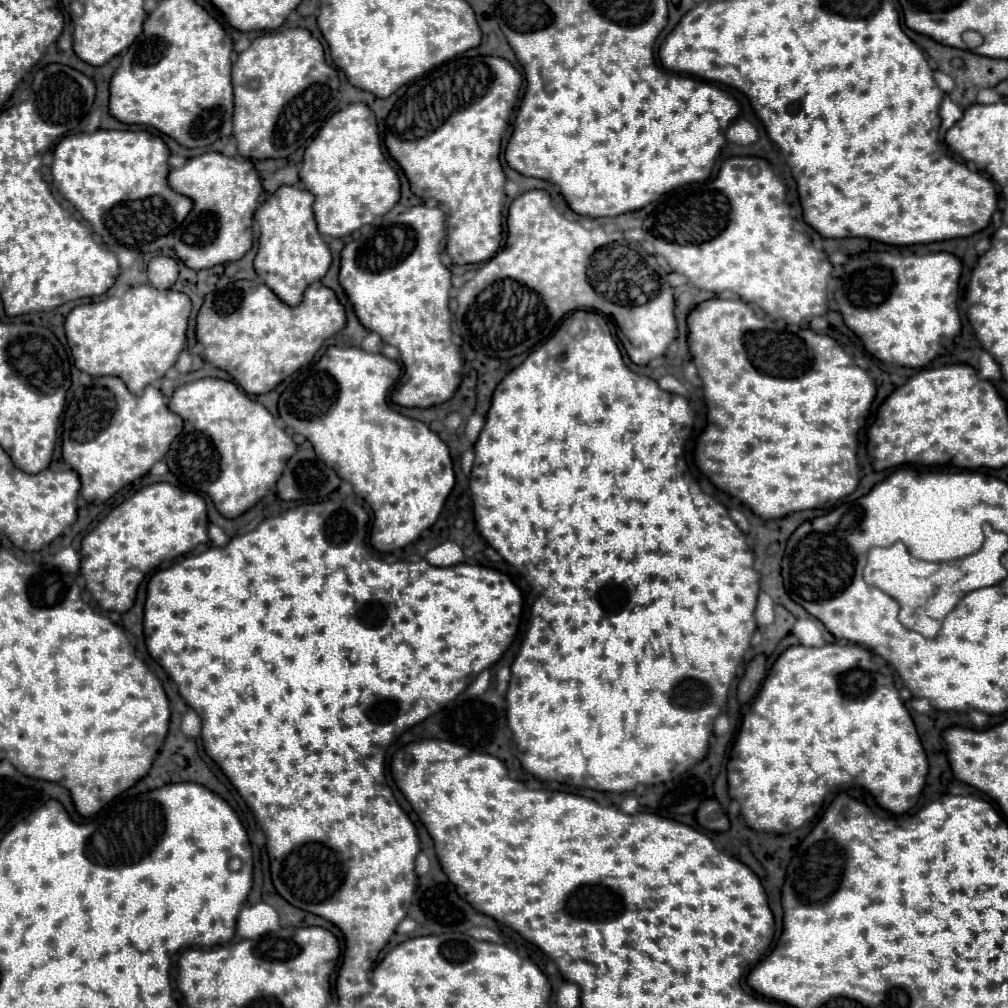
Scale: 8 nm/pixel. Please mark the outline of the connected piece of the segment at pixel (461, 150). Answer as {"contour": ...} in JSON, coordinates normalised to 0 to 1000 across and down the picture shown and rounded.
{"contour":[[[454,57],[429,68],[417,84],[405,84],[383,116],[381,144],[387,156],[399,166],[407,188],[419,197],[433,197],[446,205],[442,251],[452,263],[484,259],[498,237],[498,199],[502,174],[496,164],[496,140],[502,120],[512,104],[518,84],[516,72],[496,57]]]}

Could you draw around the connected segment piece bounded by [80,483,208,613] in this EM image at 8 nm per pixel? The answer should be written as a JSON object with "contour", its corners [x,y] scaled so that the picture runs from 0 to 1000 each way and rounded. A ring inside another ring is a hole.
{"contour":[[[169,479],[147,481],[111,505],[97,523],[83,533],[79,543],[79,568],[85,576],[85,584],[101,604],[127,606],[133,600],[135,584],[145,568],[204,539],[204,525],[204,499],[198,491],[181,487]]]}

